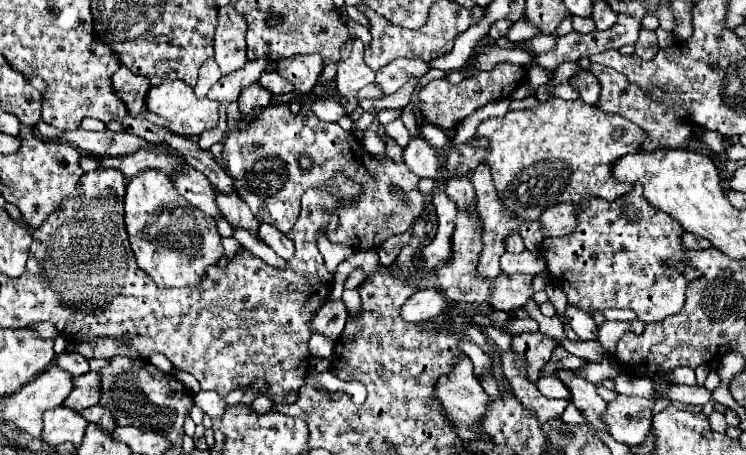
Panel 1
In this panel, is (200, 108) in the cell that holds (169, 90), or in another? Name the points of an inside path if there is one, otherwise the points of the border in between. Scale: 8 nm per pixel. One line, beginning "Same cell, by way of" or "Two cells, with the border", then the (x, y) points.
Same cell, by way of (185, 102)

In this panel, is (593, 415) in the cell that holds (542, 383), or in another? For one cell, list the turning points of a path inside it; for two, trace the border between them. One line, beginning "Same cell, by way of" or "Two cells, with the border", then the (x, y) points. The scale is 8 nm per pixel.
Two cells, with the border (553, 375), (556, 376), (563, 383), (563, 386), (567, 387), (567, 392), (569, 392), (569, 400)

